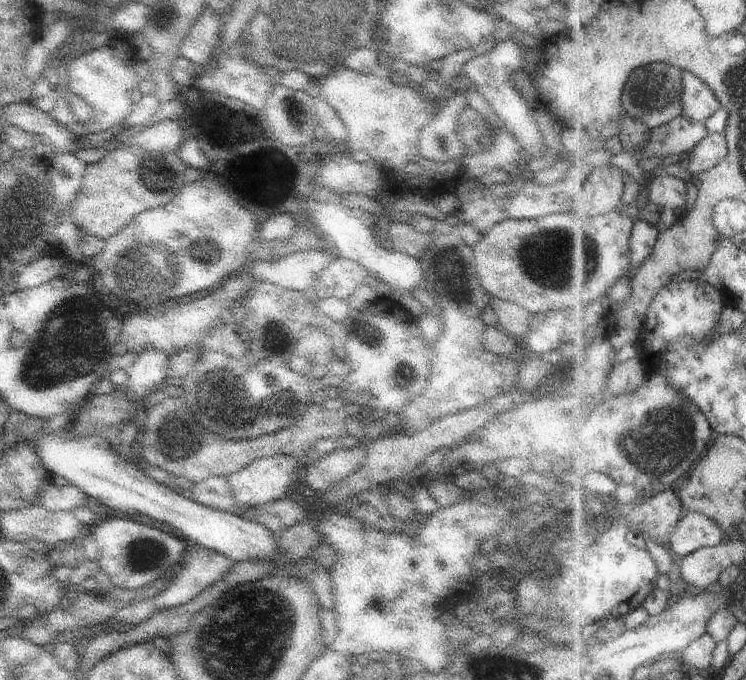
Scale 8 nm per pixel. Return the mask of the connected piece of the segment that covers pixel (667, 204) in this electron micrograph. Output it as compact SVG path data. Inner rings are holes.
M657 172L650 179L646 193L655 204L678 212L688 200L688 184L686 180L672 174Z

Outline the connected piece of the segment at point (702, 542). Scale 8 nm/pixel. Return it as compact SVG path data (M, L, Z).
M689 512L678 524L670 551L680 559L708 546L718 546L727 538L726 530L704 512Z

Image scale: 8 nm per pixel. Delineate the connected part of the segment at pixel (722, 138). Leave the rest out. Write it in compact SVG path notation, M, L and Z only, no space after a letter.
M710 133L689 154L689 168L692 174L706 172L728 156L729 142L725 133Z

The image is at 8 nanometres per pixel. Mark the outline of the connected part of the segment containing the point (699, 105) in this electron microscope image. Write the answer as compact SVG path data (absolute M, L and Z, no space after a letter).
M686 72L686 90L682 102L683 114L696 122L707 122L723 107L710 85L692 72Z

